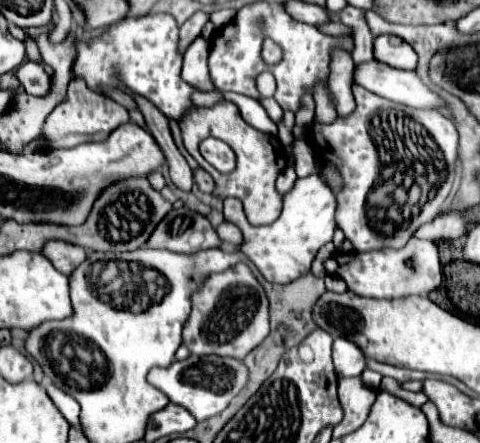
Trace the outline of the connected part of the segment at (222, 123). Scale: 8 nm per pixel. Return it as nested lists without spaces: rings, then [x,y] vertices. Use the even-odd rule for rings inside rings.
[[[230,101],[218,103],[210,109],[204,109],[204,107],[192,109],[190,113],[186,113],[186,119],[180,121],[180,129],[182,129],[186,151],[198,161],[198,165],[204,171],[208,171],[214,177],[214,181],[216,181],[214,195],[218,195],[218,197],[238,197],[244,203],[246,217],[252,225],[266,225],[266,223],[272,223],[272,221],[278,219],[278,213],[282,211],[282,195],[276,191],[274,181],[284,171],[284,167],[288,163],[286,161],[288,155],[286,155],[282,143],[276,137],[272,137],[268,133],[262,133],[262,131],[254,129],[252,125],[248,125],[240,117],[238,107]],[[206,137],[222,139],[232,147],[232,151],[236,153],[236,159],[238,159],[238,165],[236,165],[234,171],[220,173],[206,159],[200,157],[198,143]]]

